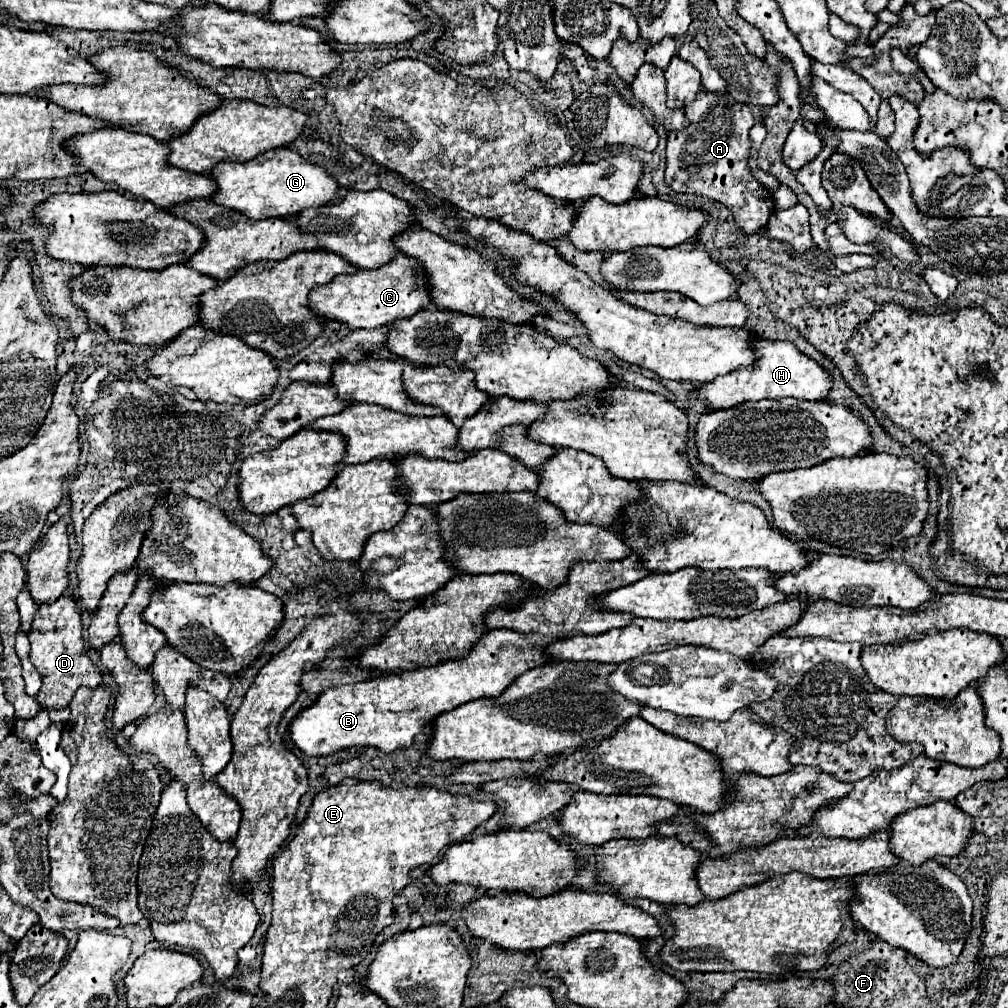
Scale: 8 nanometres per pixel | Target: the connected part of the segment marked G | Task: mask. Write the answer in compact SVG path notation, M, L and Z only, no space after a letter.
M275 148L243 164L223 162L217 164L209 174L219 188L213 196L213 202L239 210L253 220L295 216L301 214L305 208L335 204L343 198L341 186L335 176L325 172L321 166L301 158L301 154L291 148Z

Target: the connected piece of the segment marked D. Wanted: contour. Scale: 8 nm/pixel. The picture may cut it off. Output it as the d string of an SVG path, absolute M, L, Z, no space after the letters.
M63 594L53 604L39 604L29 630L29 640L33 648L33 664L43 678L41 694L37 696L43 708L55 708L55 710L65 708L69 706L79 686L97 688L101 684L103 674L87 656L83 642L81 610L71 594Z

